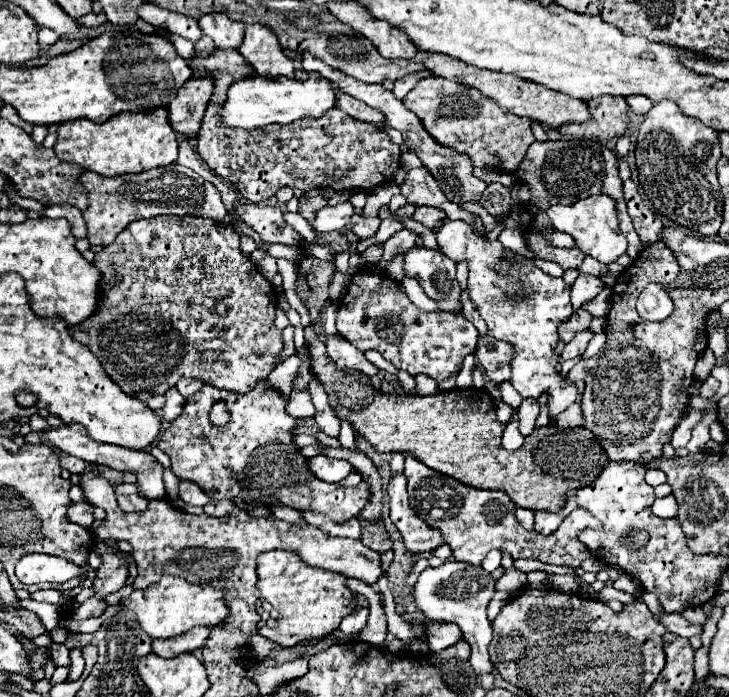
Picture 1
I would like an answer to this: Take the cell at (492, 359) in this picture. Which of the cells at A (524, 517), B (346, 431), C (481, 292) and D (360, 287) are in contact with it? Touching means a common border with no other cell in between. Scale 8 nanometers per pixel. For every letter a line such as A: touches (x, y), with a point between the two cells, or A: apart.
A: apart
B: apart
C: touches (511, 359)
D: touches (476, 343)

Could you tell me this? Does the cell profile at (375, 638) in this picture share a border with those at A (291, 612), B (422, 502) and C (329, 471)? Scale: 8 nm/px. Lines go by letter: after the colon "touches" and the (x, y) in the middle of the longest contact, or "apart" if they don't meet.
A: touches (349, 587)
B: apart
C: apart

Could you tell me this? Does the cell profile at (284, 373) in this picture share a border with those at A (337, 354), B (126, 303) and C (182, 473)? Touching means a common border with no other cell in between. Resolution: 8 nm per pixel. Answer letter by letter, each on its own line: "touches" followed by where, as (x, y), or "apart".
A: apart
B: touches (269, 373)
C: touches (274, 390)

